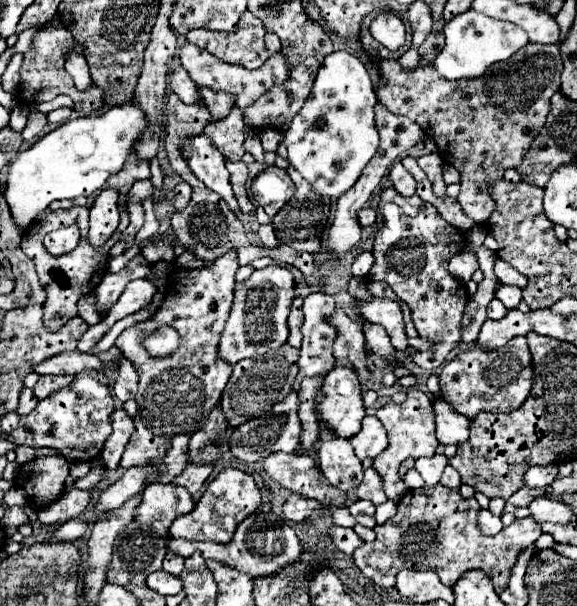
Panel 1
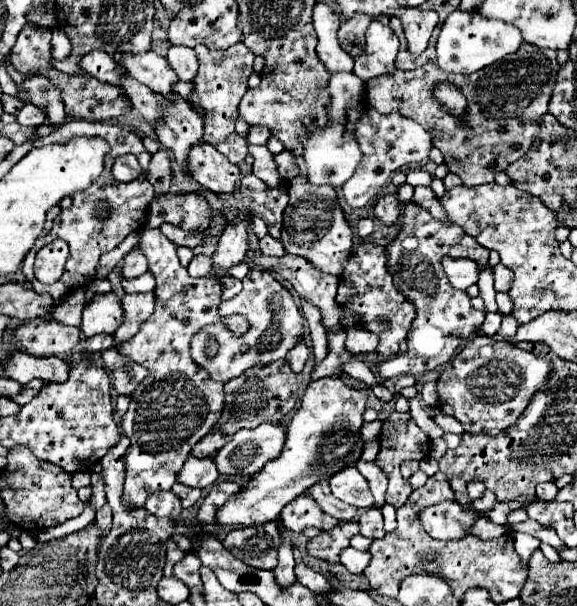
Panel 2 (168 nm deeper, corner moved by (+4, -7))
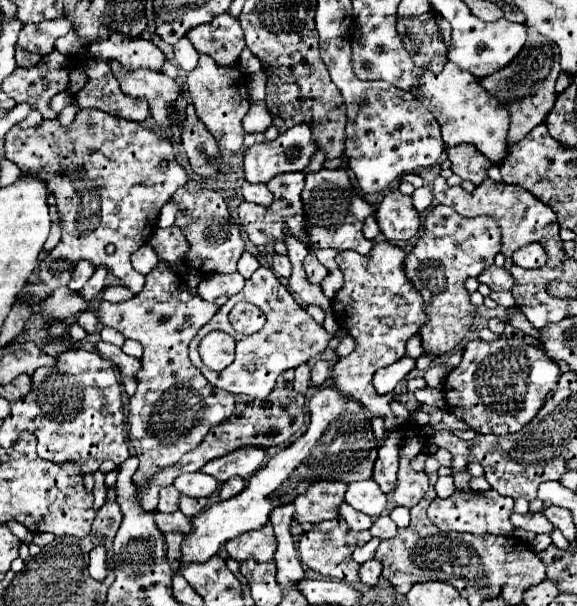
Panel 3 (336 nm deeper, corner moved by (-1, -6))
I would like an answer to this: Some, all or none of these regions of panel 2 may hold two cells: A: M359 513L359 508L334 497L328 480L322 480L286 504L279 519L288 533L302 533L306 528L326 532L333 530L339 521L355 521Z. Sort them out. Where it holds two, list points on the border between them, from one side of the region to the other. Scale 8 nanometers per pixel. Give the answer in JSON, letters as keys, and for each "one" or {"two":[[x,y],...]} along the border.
{"A":{"two":[[302,493],[309,495],[321,509],[338,521]]}}

